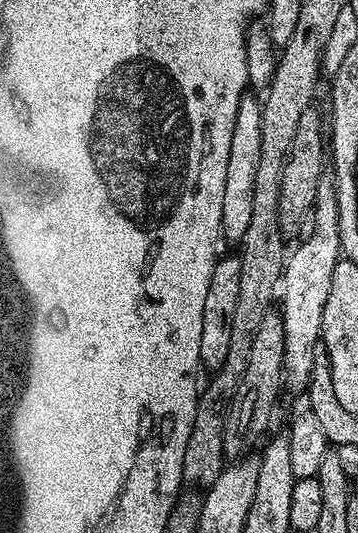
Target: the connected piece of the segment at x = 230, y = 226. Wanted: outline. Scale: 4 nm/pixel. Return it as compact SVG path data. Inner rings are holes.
M251 92L244 93L239 102L237 120L233 124L233 141L229 144L229 165L225 168L225 200L221 204L221 234L235 244L242 243L249 232L249 220L253 216L253 187L257 167L261 161L261 120L263 108L260 99Z

